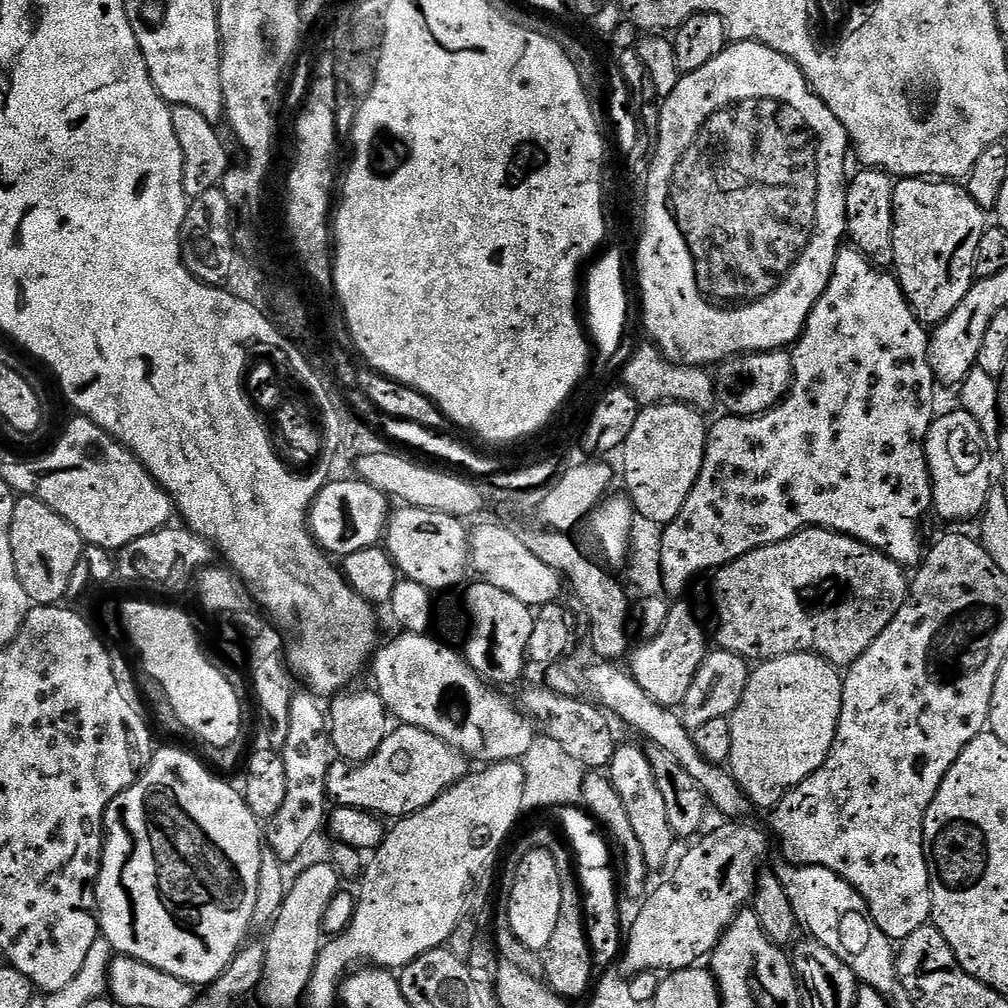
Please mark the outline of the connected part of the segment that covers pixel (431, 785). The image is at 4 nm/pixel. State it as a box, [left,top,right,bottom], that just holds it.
[324,722,468,818]

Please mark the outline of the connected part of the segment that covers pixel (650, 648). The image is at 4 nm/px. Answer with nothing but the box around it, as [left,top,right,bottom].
[626,602,710,709]

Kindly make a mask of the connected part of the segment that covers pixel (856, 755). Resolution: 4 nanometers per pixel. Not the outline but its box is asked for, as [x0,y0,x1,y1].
[771,532,1000,942]

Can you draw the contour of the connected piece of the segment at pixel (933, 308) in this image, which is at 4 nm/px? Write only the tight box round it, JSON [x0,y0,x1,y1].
[890,178,982,326]

